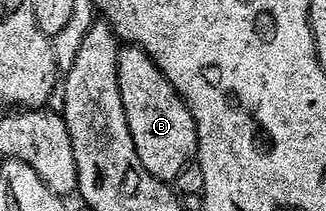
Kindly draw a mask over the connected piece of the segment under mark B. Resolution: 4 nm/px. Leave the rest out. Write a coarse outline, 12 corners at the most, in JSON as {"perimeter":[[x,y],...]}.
{"perimeter":[[139,46],[119,49],[140,164],[173,184],[200,150],[190,109]]}

